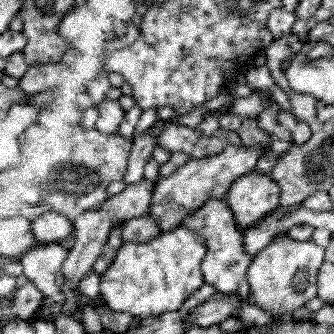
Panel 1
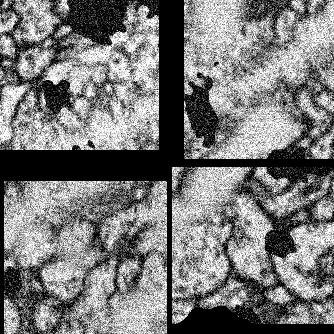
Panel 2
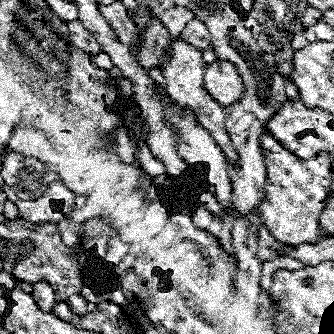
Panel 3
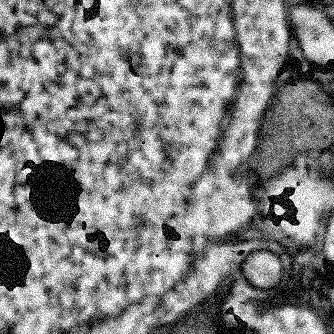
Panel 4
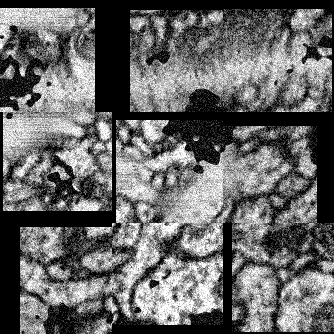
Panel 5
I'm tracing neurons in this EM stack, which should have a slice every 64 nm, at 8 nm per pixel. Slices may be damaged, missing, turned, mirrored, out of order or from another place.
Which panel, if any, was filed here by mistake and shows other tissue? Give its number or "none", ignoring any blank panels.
4

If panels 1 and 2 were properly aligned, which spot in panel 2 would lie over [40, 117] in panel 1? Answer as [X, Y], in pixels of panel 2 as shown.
[30, 93]

